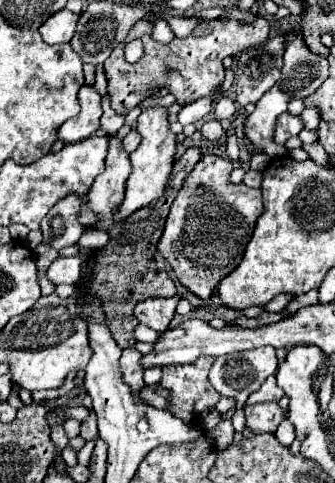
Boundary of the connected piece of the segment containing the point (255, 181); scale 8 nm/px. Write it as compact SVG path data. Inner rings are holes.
M250 169L245 173L242 182L250 188L260 188L262 184L262 179L262 172Z

